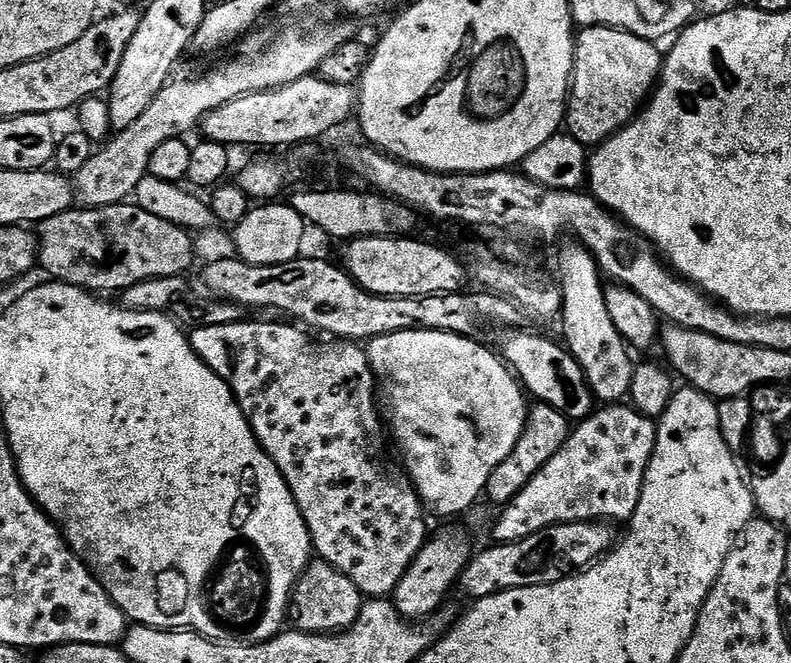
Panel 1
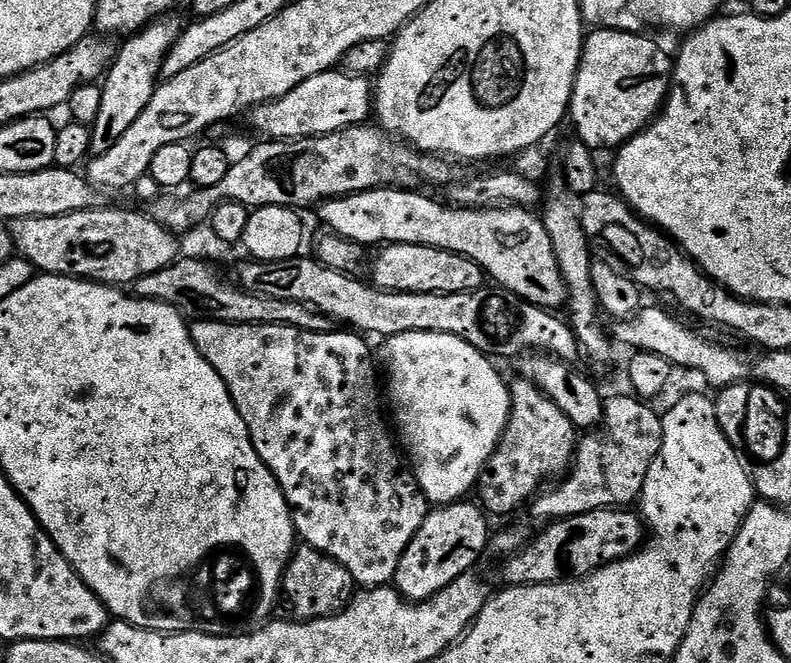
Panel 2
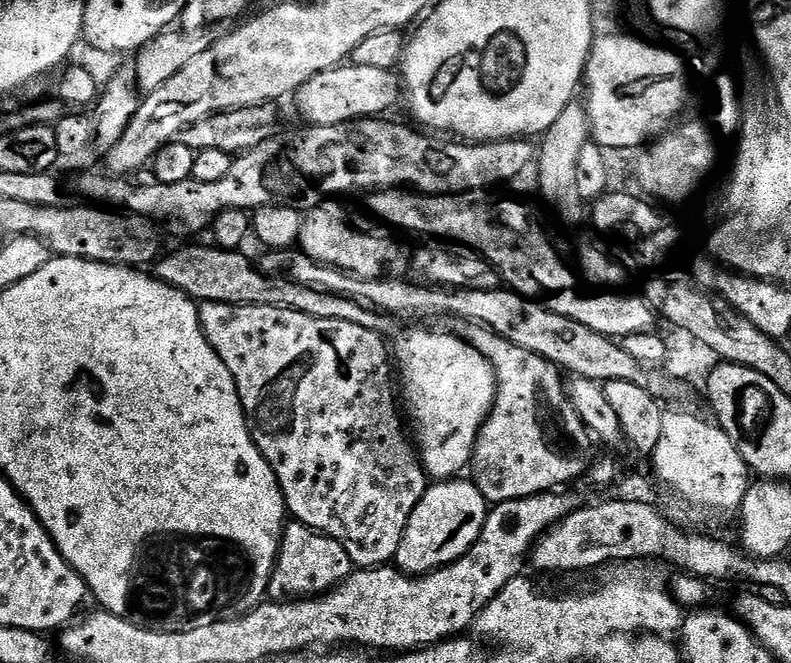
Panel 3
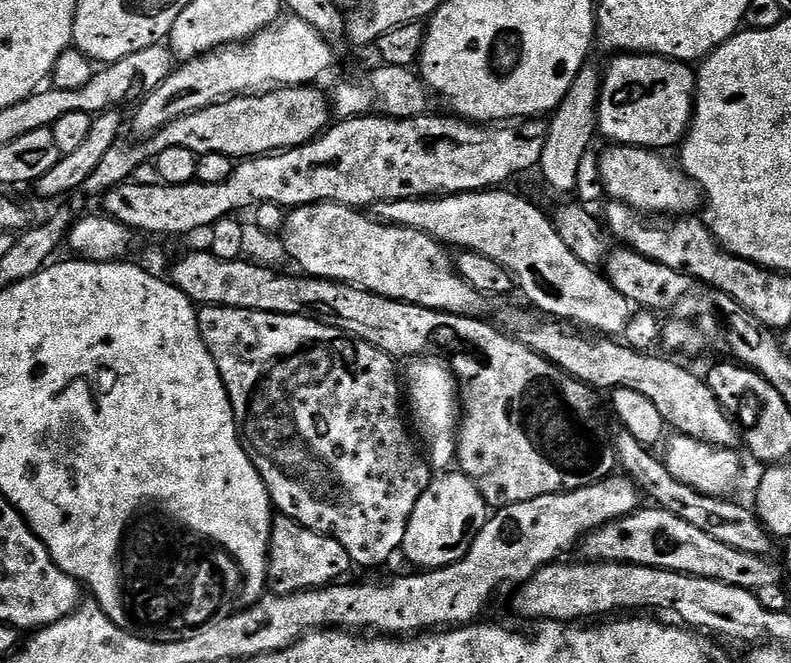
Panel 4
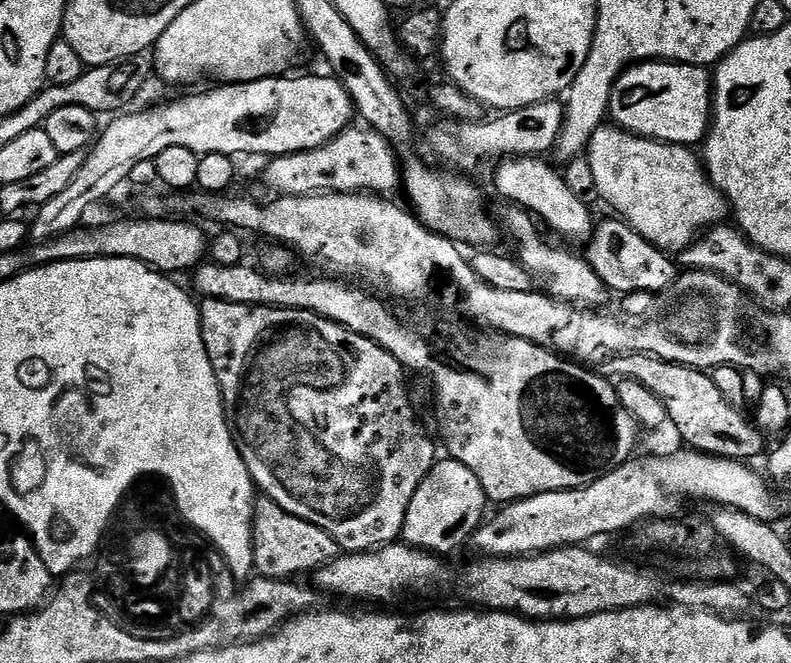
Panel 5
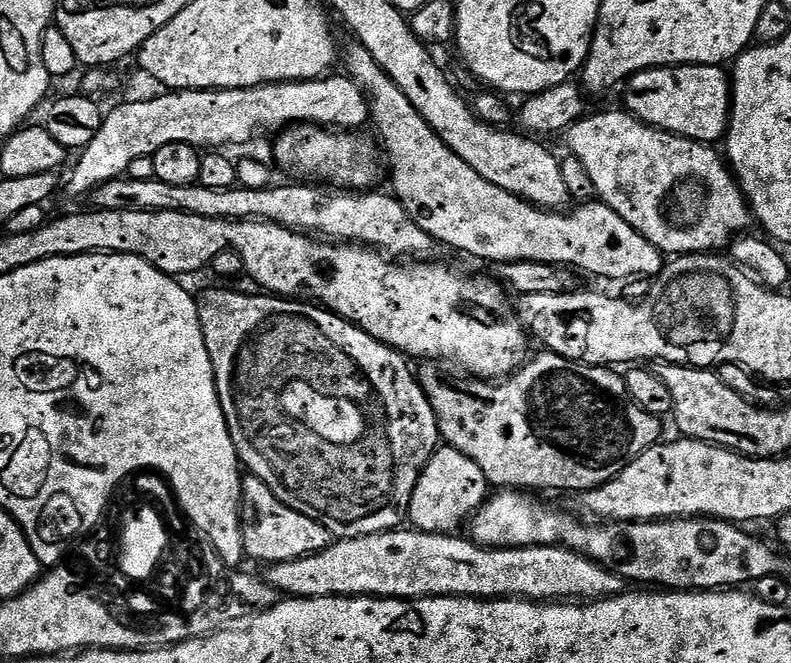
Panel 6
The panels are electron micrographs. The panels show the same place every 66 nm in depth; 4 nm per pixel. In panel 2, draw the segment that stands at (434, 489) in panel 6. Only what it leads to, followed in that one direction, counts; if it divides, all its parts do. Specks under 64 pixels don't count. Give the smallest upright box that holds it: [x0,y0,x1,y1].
[394,503,489,600]

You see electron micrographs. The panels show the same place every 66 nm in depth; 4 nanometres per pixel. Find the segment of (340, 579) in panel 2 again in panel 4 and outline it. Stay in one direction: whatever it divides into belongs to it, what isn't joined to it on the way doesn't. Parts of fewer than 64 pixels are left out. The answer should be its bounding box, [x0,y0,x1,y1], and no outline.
[268,515,353,596]

